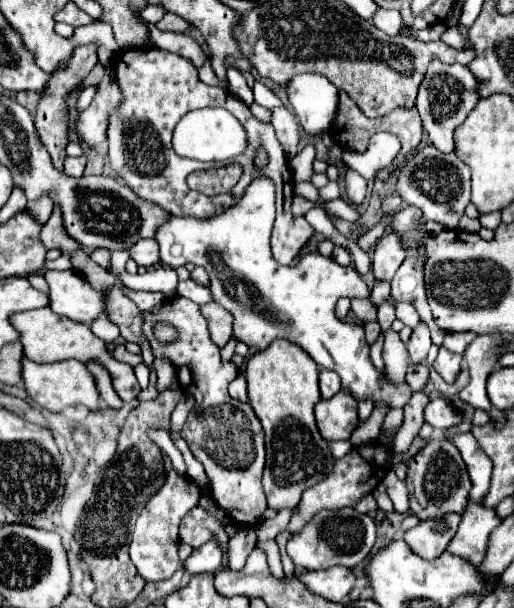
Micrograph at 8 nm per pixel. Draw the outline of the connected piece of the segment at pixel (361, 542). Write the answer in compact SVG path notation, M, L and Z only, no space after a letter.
M343 507L339 511L323 509L301 531L289 537L287 553L293 559L295 567L303 571L319 571L333 565L343 565L351 569L361 563L373 549L375 531L375 521L353 507Z

